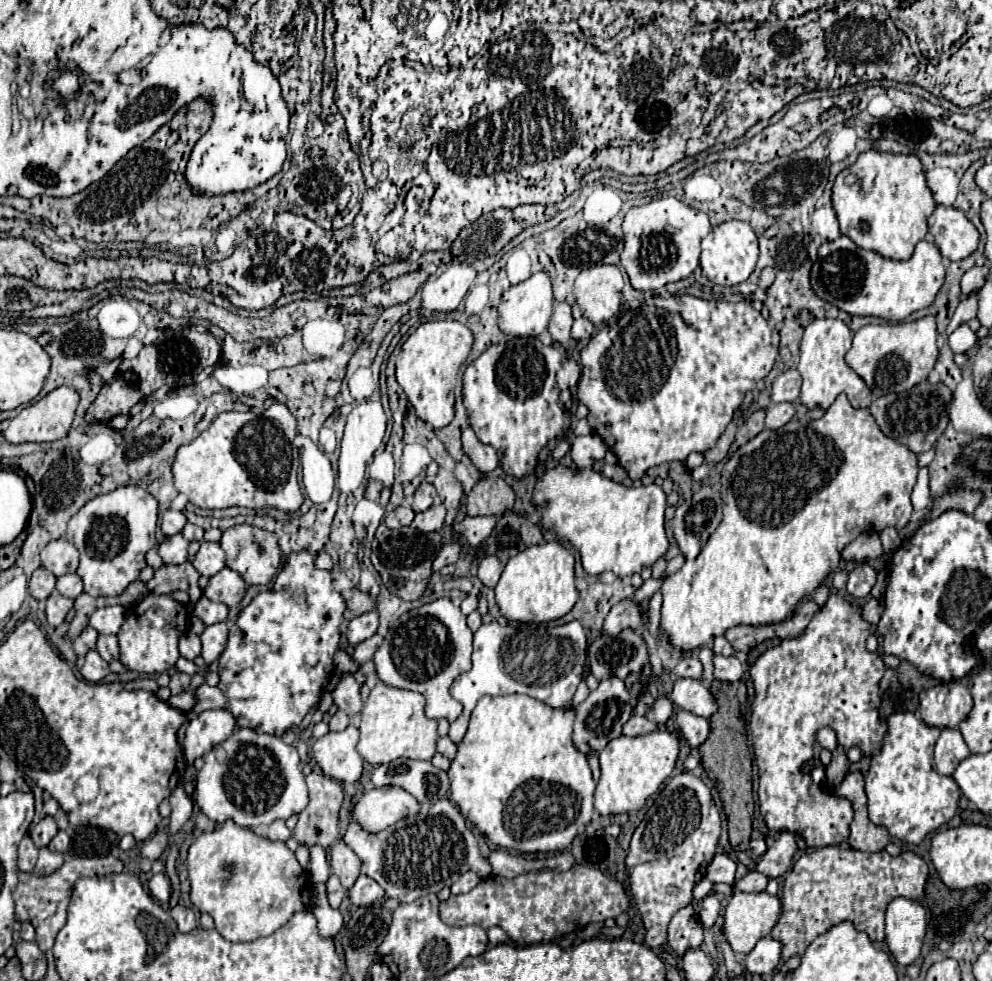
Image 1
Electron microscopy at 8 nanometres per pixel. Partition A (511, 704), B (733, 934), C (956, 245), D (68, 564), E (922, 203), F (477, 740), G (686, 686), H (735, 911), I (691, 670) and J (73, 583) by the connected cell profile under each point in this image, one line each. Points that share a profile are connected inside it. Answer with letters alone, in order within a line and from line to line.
A F
B H
C
D
E
G
I
J

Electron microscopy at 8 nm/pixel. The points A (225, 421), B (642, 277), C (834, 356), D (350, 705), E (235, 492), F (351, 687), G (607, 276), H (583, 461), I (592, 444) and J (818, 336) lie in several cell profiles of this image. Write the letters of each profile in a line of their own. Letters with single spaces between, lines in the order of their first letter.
A E
B
C J
D F
G
H I

